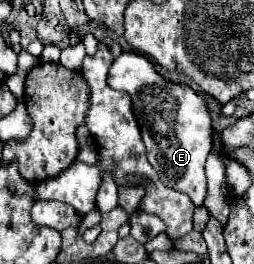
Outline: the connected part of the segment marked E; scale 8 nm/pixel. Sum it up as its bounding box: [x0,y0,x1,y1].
[108,52,212,206]

